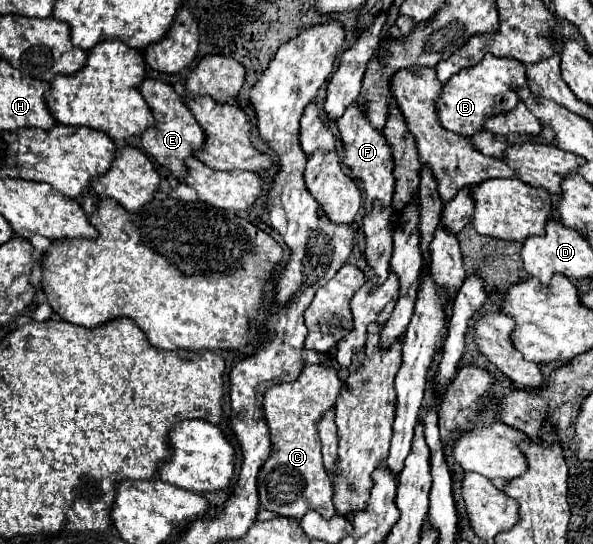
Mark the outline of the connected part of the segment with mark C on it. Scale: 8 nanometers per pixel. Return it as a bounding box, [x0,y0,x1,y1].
[258,365,346,519]

